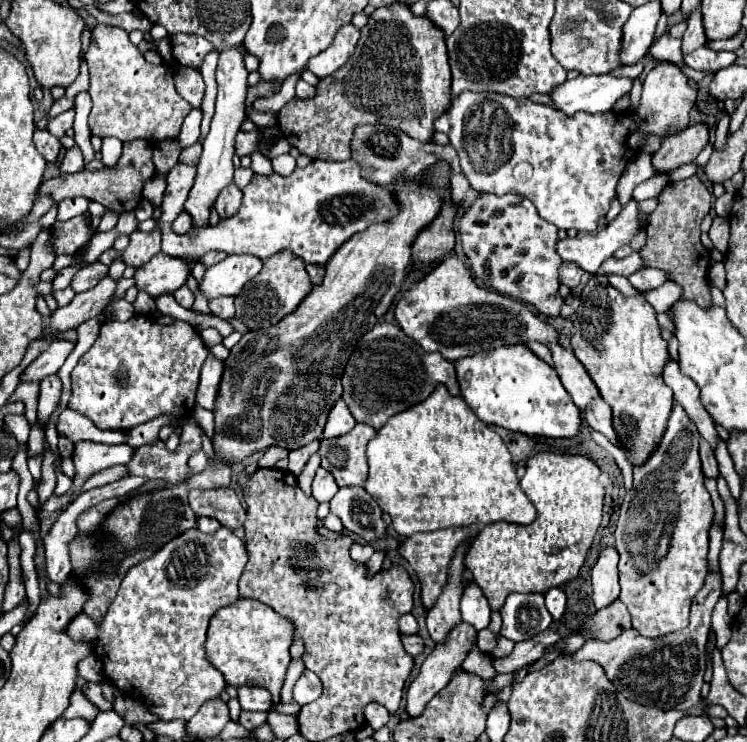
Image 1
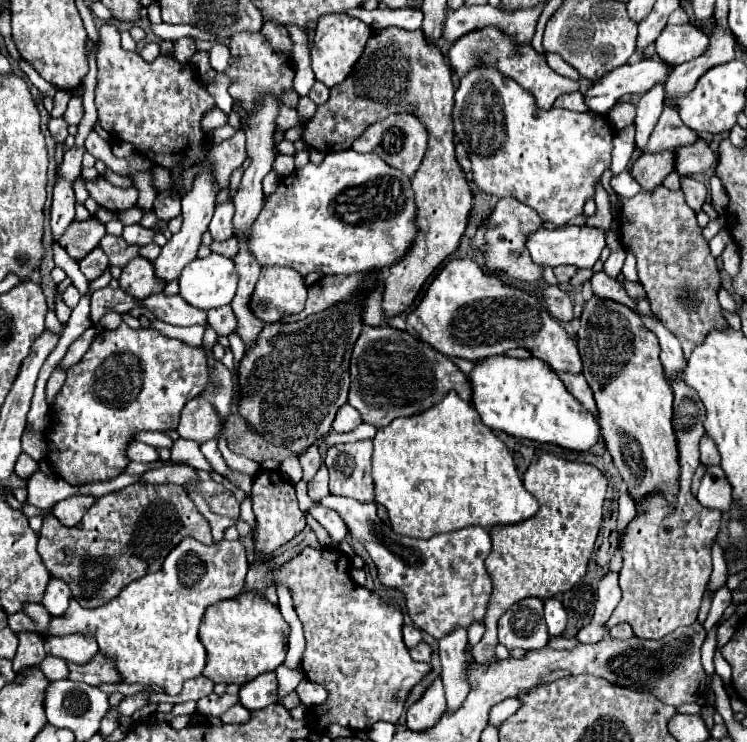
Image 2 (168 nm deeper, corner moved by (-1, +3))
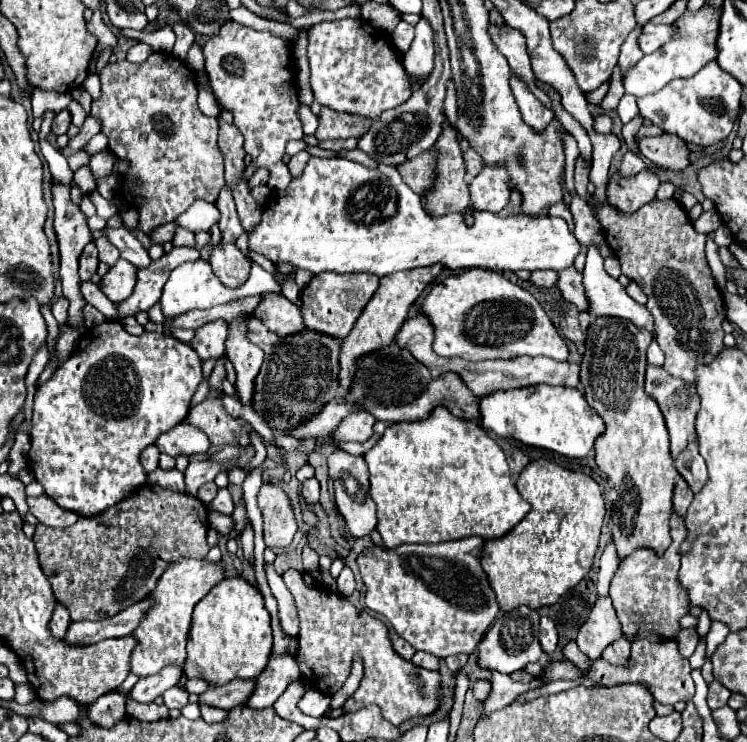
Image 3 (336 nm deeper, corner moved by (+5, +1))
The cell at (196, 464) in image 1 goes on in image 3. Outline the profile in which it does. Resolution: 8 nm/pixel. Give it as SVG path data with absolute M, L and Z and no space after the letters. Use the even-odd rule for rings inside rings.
M214 481L204 484L198 491L197 498L203 503L210 503L216 496L218 487Z

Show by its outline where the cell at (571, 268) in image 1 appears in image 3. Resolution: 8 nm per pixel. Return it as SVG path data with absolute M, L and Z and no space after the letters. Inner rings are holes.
M538 270L538 272L532 272L530 282L534 282L536 286L542 286L542 288L552 288L552 286L556 286L556 278L558 278L558 272L554 272L554 270Z

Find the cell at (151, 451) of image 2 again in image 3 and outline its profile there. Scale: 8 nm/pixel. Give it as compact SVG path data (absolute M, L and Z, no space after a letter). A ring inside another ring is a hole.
M154 444L142 450L142 454L140 454L140 464L144 466L146 472L152 472L152 470L158 468L158 454L160 454L160 450L156 450Z

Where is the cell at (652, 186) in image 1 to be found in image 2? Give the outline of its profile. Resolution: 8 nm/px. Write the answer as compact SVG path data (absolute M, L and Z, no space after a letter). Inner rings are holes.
M628 170L620 172L618 176L612 176L610 188L612 188L618 196L628 196L628 198L634 196L634 194L638 194L638 190L642 190L640 184L636 184L636 180L630 176Z

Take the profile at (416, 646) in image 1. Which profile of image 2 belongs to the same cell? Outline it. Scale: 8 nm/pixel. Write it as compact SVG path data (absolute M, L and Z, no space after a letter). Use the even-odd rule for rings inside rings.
M418 644L416 648L410 650L410 656L416 660L416 662L430 662L430 656L432 656L432 648L428 644Z

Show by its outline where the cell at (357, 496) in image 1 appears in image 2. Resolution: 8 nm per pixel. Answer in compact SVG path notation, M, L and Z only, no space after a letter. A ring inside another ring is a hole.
M328 494L326 498L320 500L320 506L336 510L342 516L342 520L346 522L348 532L364 544L364 548L368 550L368 554L376 566L378 582L384 586L384 590L398 590L404 594L408 616L412 618L412 624L418 630L424 630L432 638L440 640L444 636L452 634L458 626L468 630L474 622L484 622L486 608L488 608L490 596L492 596L492 580L484 568L484 560L492 548L490 534L486 528L464 528L458 532L432 536L430 540L416 540L416 538L404 538L404 536L398 536L396 532L392 532L392 528L386 526L376 516L376 502L358 504L356 500Z

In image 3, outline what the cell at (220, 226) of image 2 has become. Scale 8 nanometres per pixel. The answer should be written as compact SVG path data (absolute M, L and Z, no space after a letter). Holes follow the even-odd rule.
M234 243L214 246L210 252L210 266L214 274L230 288L242 286L250 274L250 264Z

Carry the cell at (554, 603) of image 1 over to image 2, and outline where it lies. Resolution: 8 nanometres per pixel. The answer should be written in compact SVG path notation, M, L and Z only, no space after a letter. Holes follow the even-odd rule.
M556 598L544 600L544 620L546 620L546 626L548 626L548 634L552 638L562 636L562 632L566 628L566 612Z

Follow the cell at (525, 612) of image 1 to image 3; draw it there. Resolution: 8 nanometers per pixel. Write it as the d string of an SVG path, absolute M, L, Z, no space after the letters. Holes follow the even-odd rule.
M518 606L512 612L504 612L496 618L496 622L490 626L486 632L482 644L480 644L480 654L478 654L478 664L488 668L488 670L498 670L504 674L510 674L514 670L522 670L528 662L538 662L544 654L536 634L538 634L538 612L528 608L528 606Z

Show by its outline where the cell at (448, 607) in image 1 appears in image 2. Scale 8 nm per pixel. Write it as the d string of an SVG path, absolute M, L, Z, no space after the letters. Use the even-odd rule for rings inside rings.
M454 632L454 636L440 640L440 662L442 662L442 684L446 692L446 714L454 714L470 692L466 658L468 638L466 632Z

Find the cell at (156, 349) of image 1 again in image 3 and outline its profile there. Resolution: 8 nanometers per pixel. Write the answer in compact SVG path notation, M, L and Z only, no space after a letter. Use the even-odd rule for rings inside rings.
M106 320L104 324L98 324L94 328L88 328L76 350L72 352L72 356L62 364L58 366L58 370L52 374L52 378L48 382L44 382L36 394L34 394L34 406L32 406L32 432L30 432L30 438L32 438L32 446L30 446L30 452L28 452L28 464L36 476L36 480L44 486L46 494L50 498L54 498L62 508L66 510L72 510L76 514L82 514L82 516L94 516L94 514L100 514L104 512L106 508L114 506L116 502L128 498L128 494L132 494L136 488L144 486L146 484L146 472L144 468L140 466L140 452L154 444L156 438L160 434L164 434L164 430L172 430L172 426L176 426L176 422L182 422L184 420L184 414L188 414L190 410L190 400L196 392L196 386L200 384L202 380L202 362L198 358L198 354L192 350L190 344L184 344L180 340L176 340L174 336L170 334L158 334L158 332L144 332L142 336L132 336L124 330L122 322L118 320Z

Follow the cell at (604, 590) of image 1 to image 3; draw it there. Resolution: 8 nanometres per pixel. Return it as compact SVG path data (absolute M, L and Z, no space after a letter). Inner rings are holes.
M598 596L588 620L582 624L576 644L588 658L600 658L604 648L622 636L610 596Z

